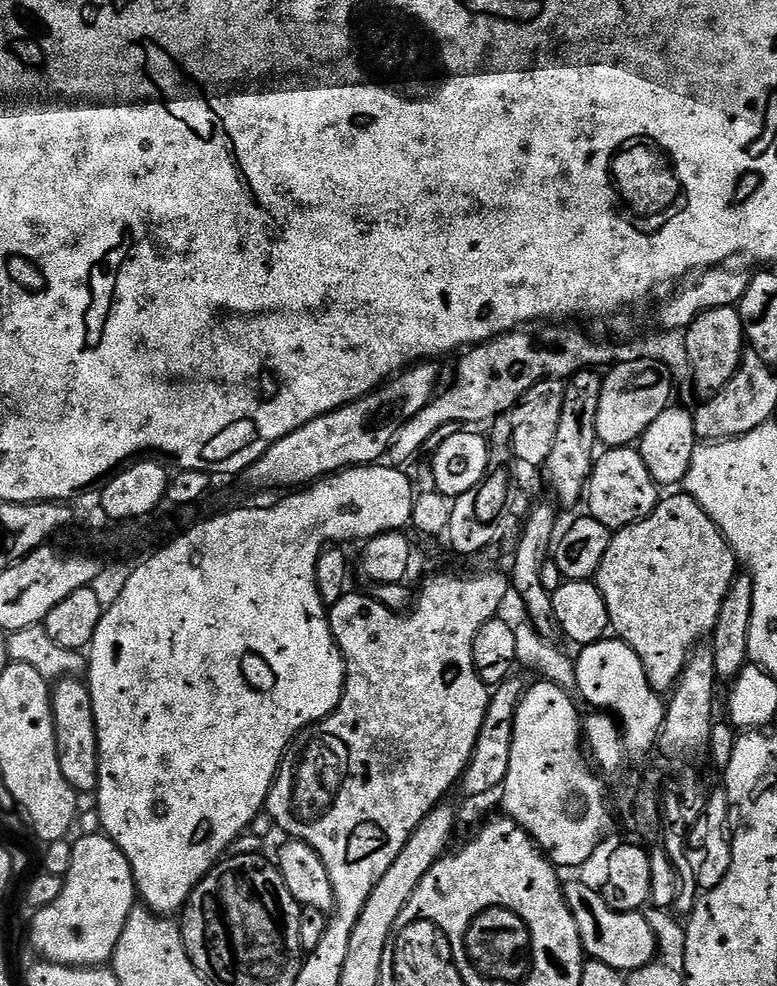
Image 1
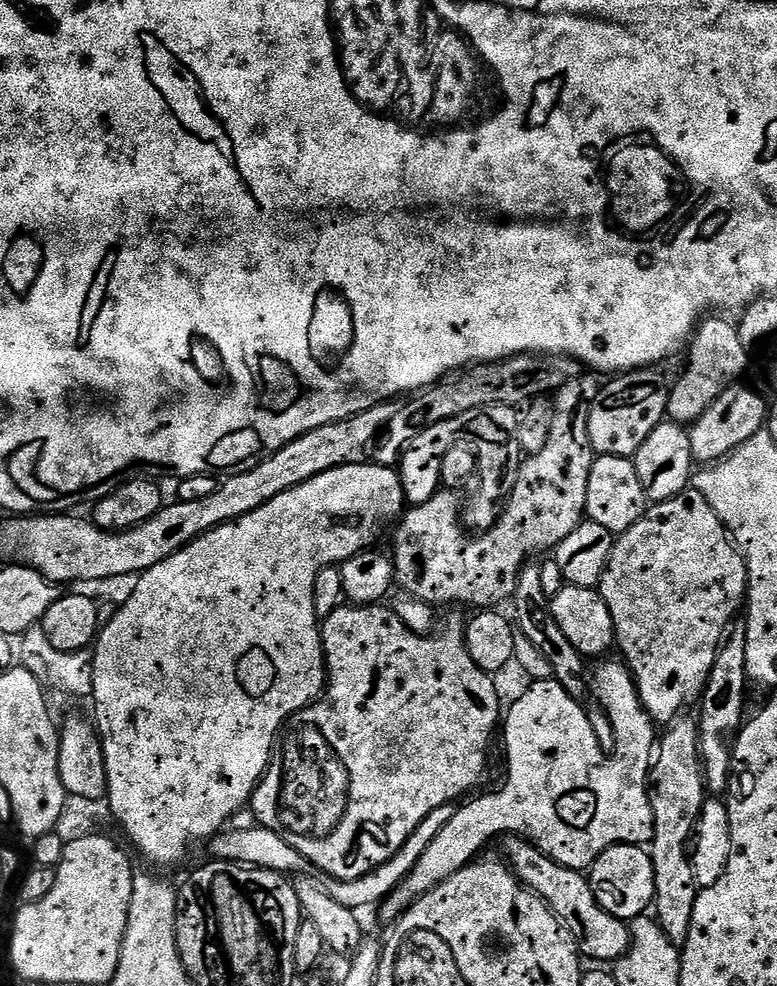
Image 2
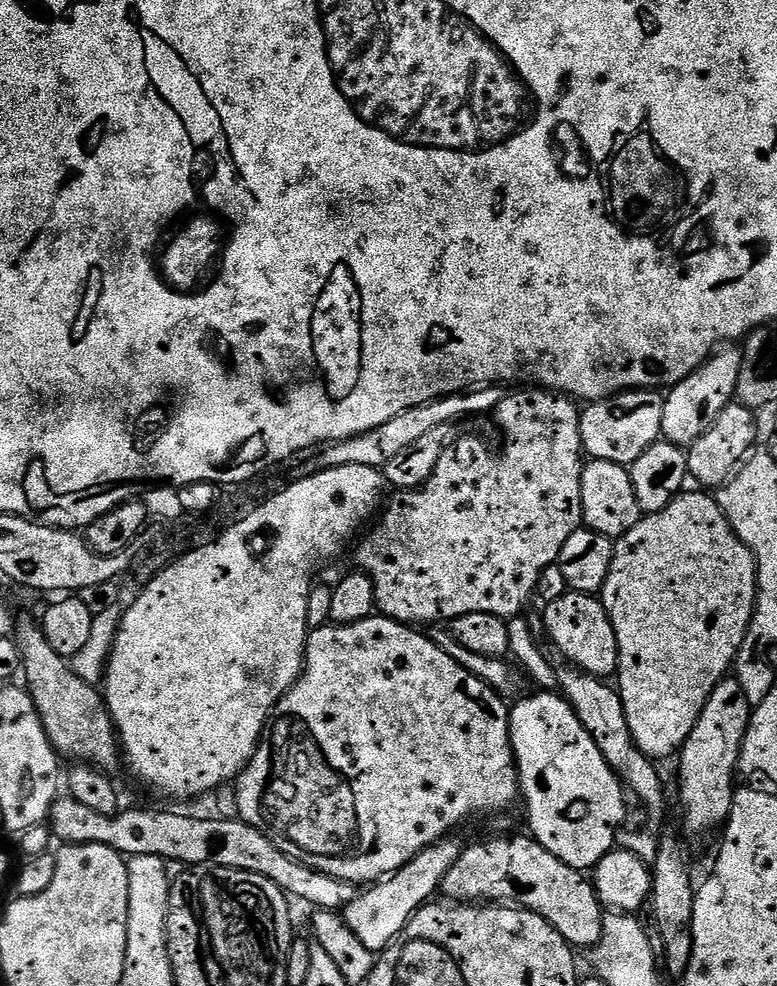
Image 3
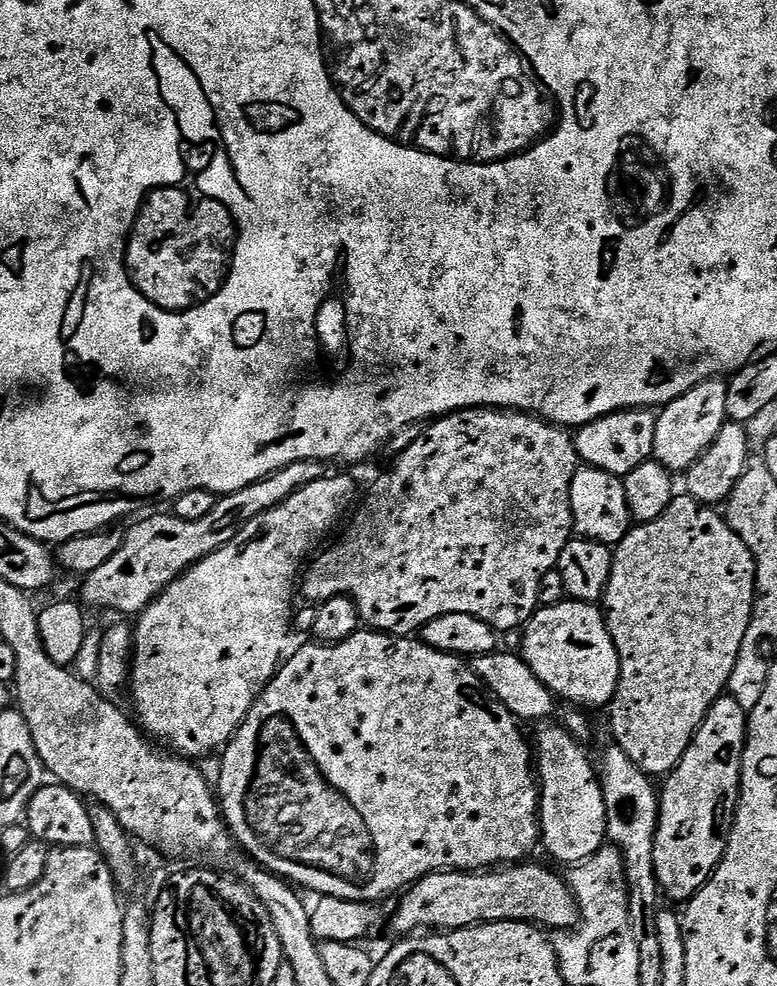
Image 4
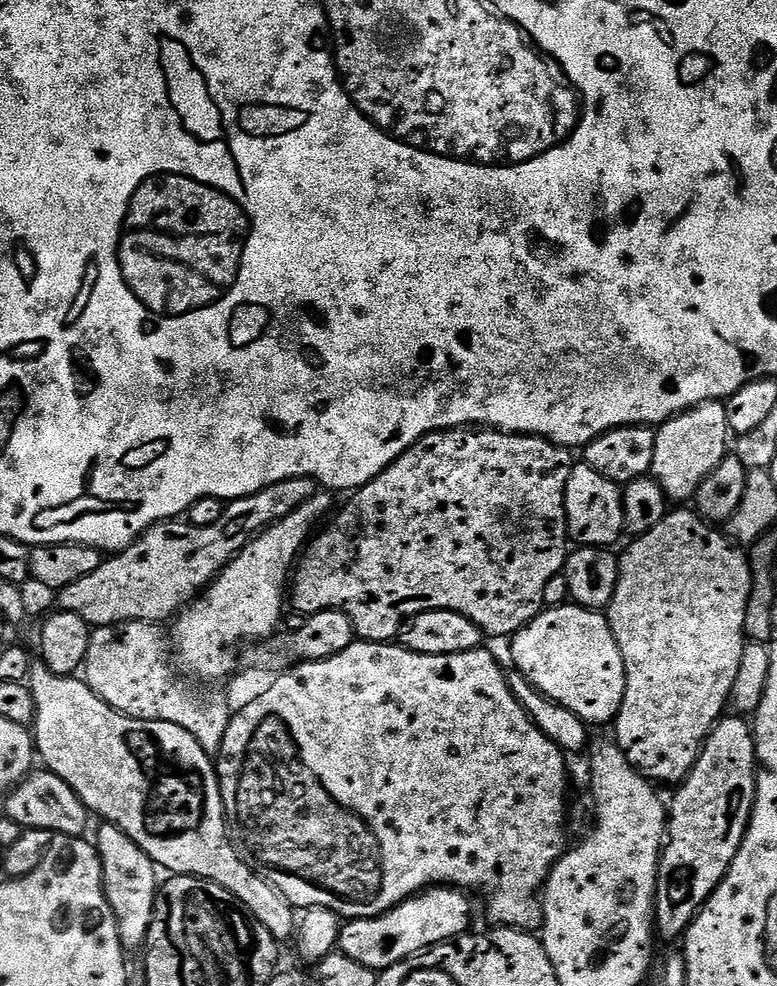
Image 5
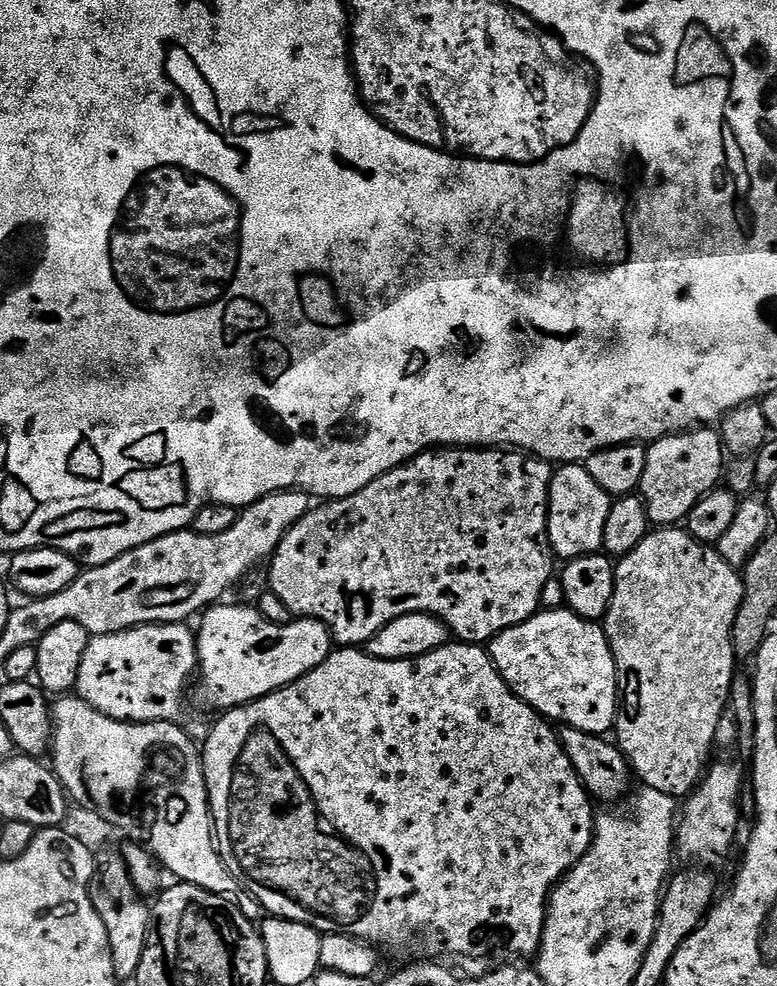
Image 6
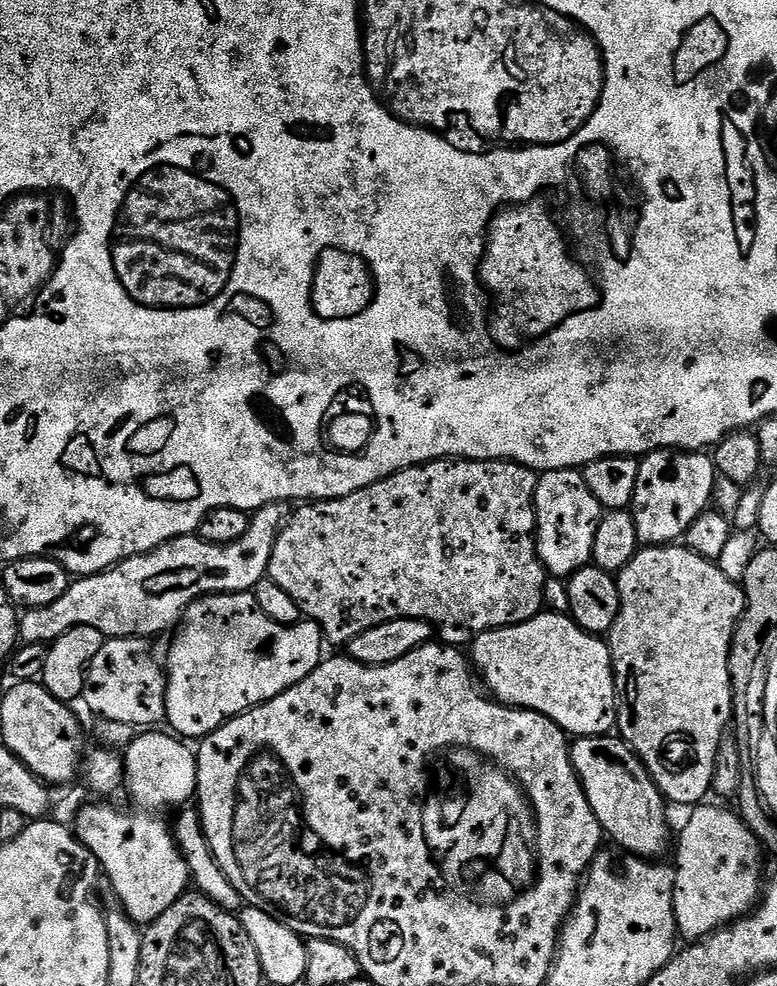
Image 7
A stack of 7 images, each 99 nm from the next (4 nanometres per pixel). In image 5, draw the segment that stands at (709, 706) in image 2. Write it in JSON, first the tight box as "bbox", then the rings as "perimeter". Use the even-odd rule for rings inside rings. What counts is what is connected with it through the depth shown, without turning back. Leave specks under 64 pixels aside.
{"bbox":[654,715,756,941],"perimeter":[[[725,715],[708,734],[696,765],[688,771],[688,777],[675,789],[676,797],[670,800],[666,843],[660,853],[660,865],[656,875],[656,907],[654,932],[664,940],[679,941],[694,922],[705,902],[726,878],[744,841],[744,831],[752,816],[752,803],[756,800],[756,738],[747,719]]]}

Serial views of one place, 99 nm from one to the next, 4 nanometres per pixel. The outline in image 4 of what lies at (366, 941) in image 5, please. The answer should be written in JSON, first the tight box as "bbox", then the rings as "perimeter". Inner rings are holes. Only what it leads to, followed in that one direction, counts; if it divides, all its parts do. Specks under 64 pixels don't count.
{"bbox":[392,862,581,934],"perimeter":[[[521,862],[475,872],[431,872],[399,897],[400,905],[392,916],[392,928],[400,932],[396,934],[416,934],[421,930],[472,928],[476,924],[493,924],[499,920],[523,920],[551,930],[575,928],[581,921],[580,903],[571,885],[561,873],[559,876],[532,863]]]}

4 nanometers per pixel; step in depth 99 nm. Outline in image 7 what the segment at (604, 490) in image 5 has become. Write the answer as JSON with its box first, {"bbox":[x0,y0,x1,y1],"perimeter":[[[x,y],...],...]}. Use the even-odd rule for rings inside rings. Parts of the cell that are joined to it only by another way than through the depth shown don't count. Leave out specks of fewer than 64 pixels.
{"bbox":[536,468,601,578],"perimeter":[[[563,468],[557,472],[543,473],[537,479],[536,553],[553,577],[567,578],[592,564],[594,534],[598,534],[601,515],[598,498],[590,494],[583,471]]]}

